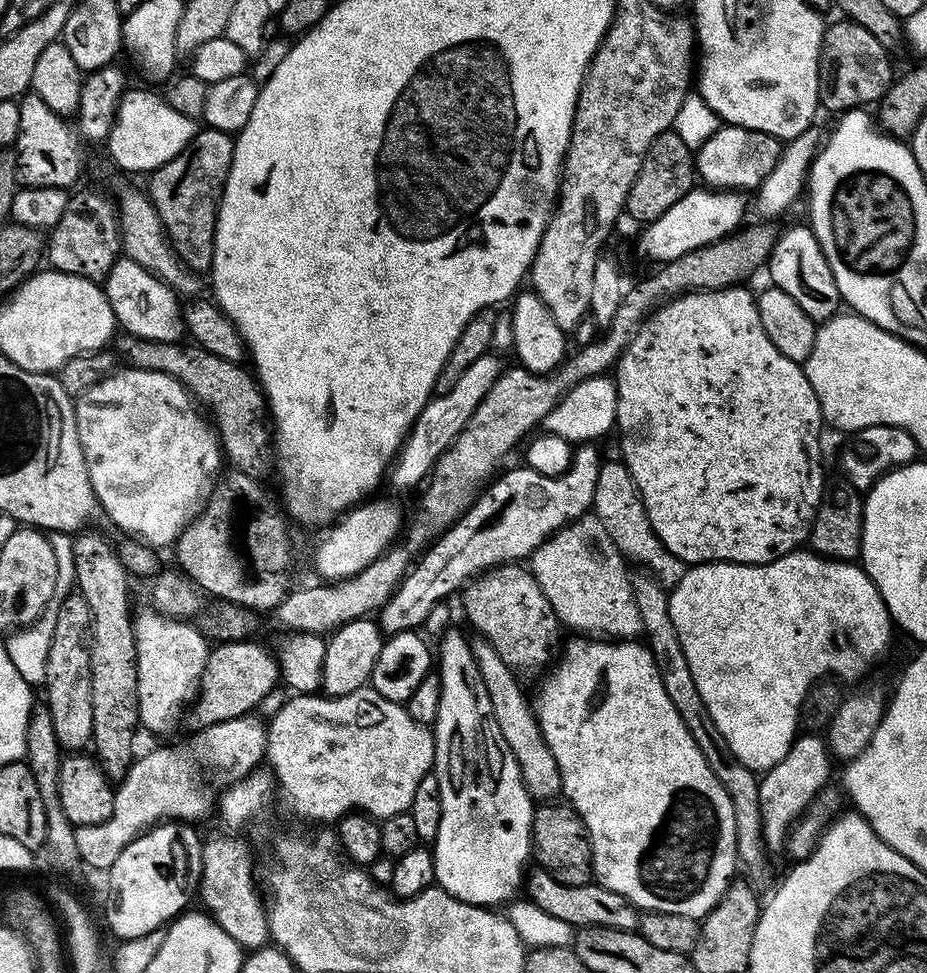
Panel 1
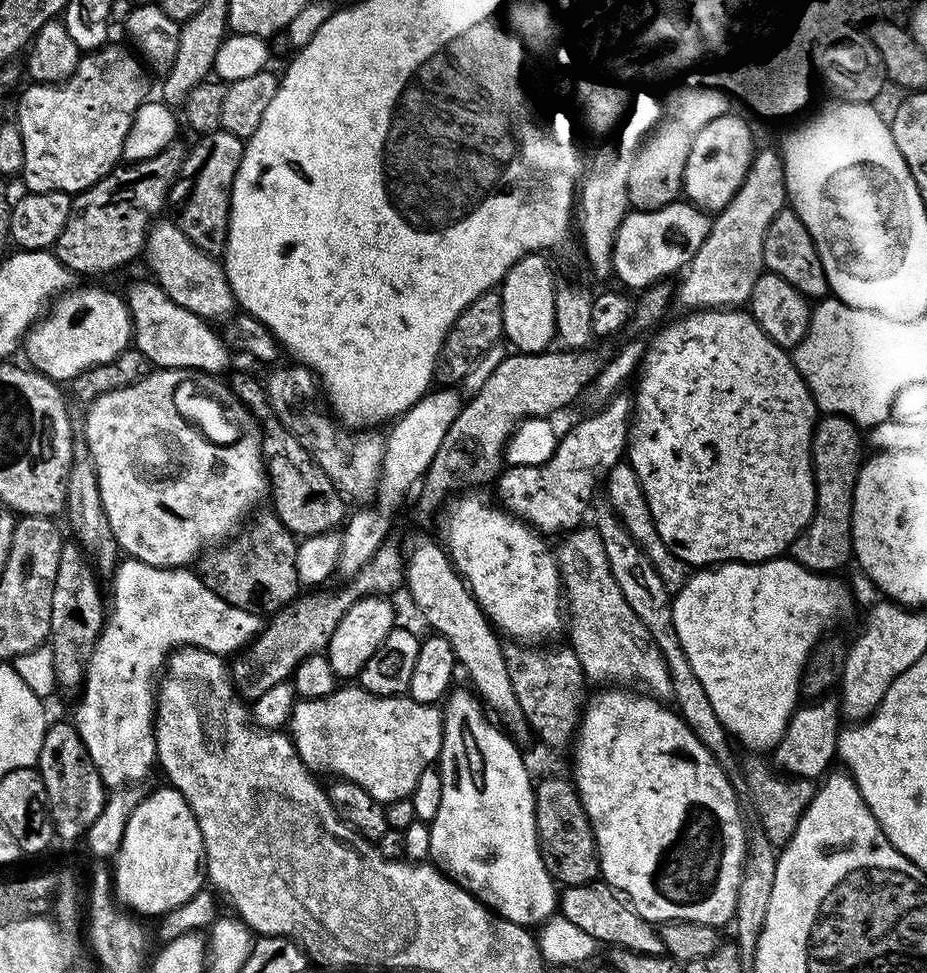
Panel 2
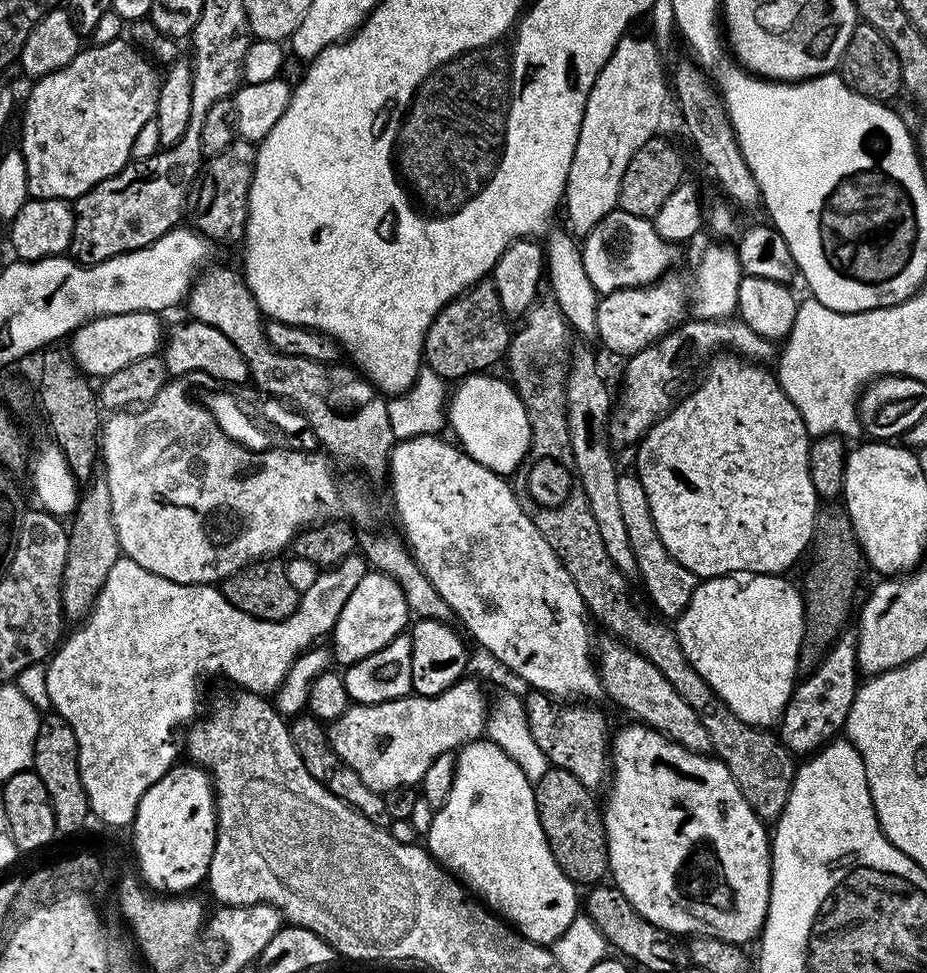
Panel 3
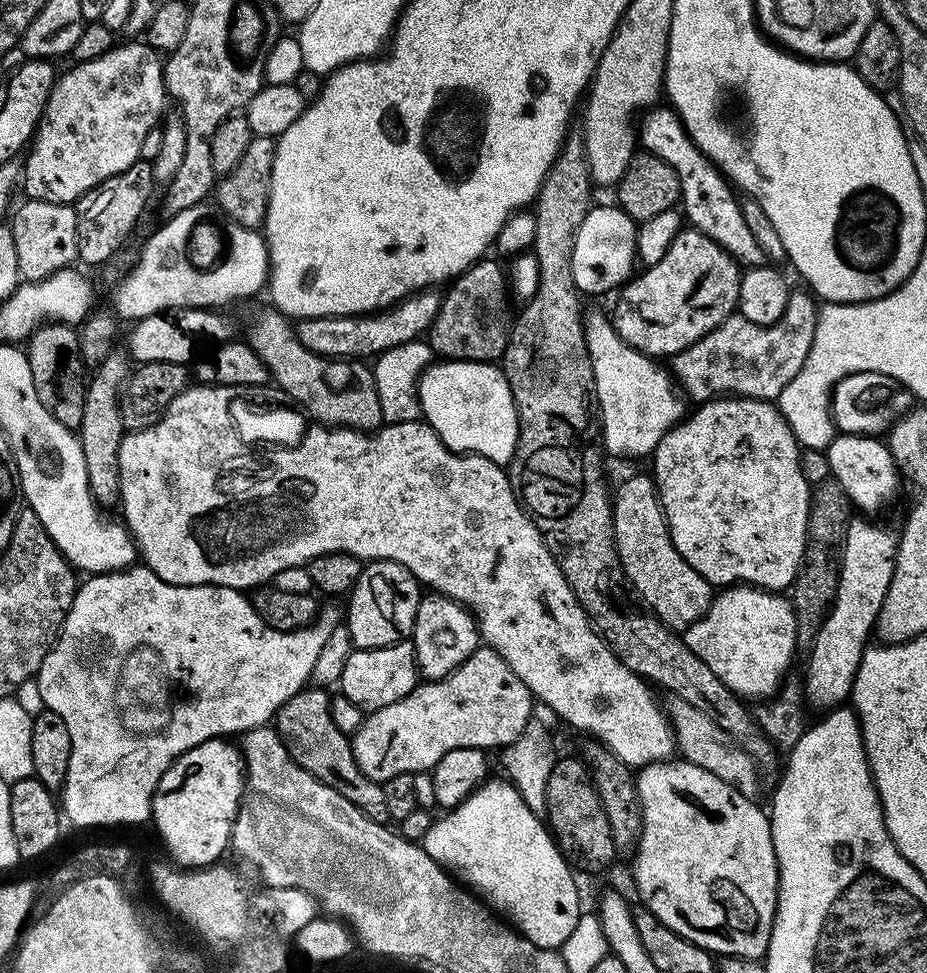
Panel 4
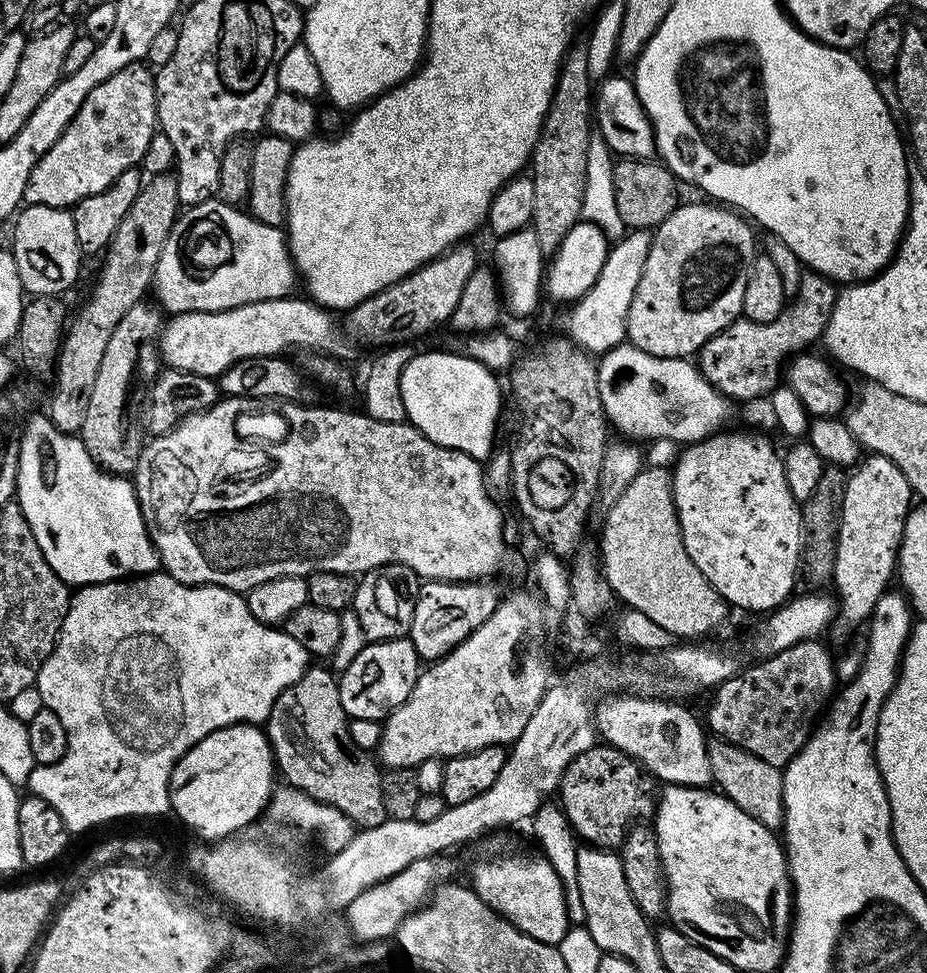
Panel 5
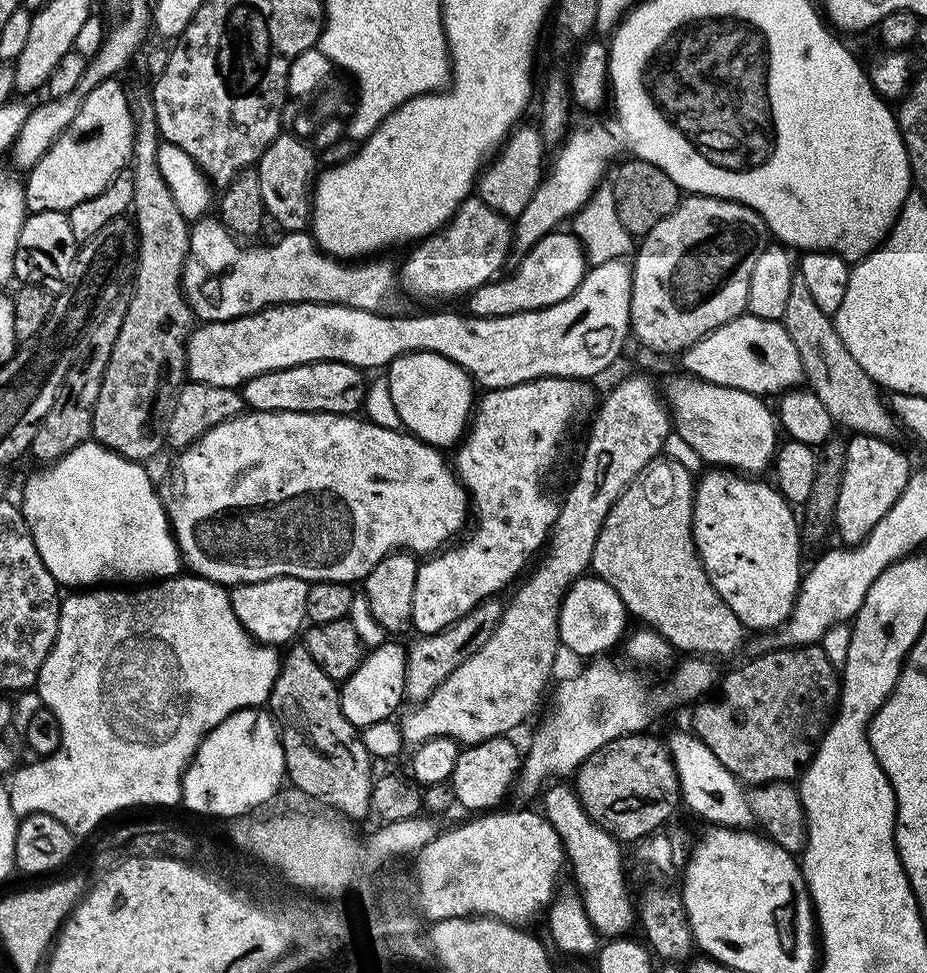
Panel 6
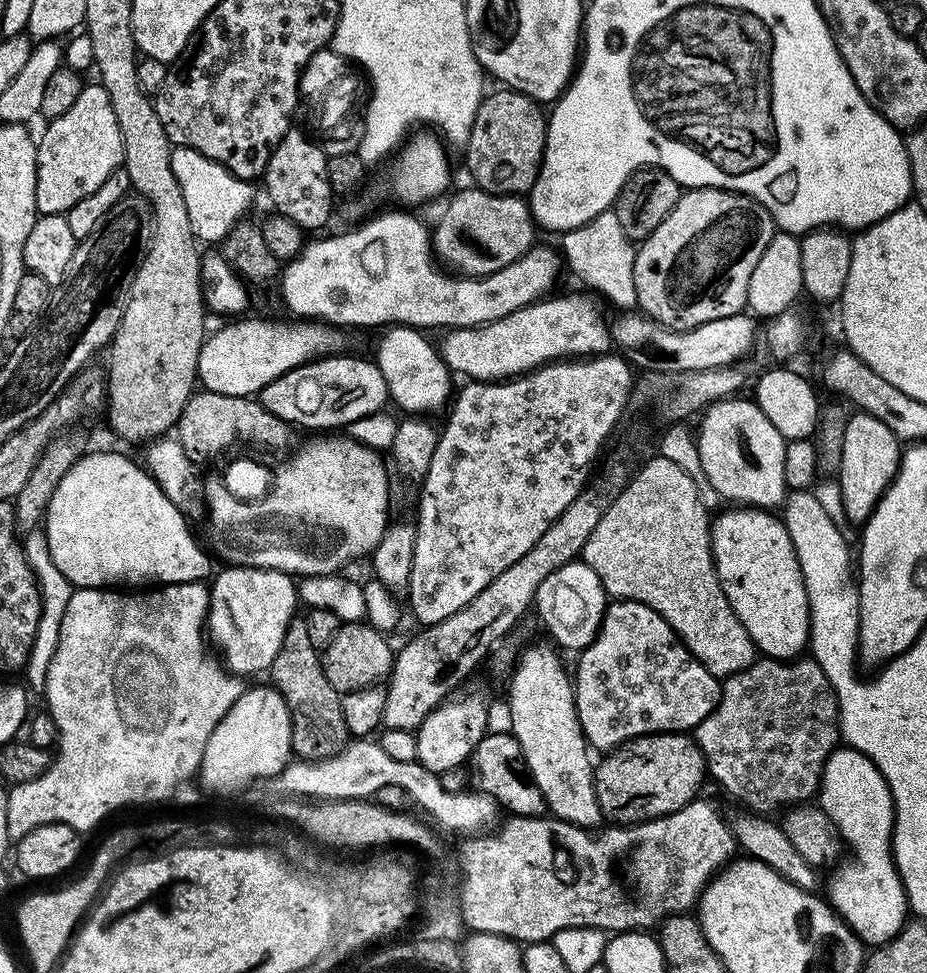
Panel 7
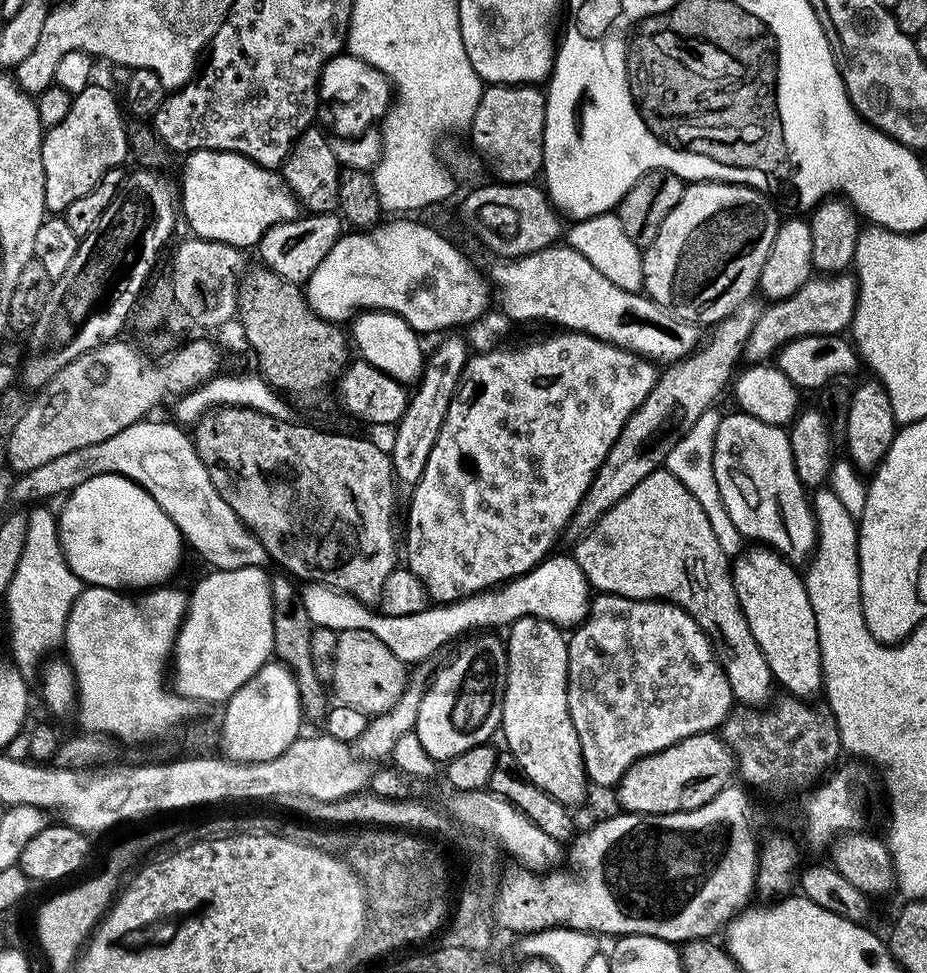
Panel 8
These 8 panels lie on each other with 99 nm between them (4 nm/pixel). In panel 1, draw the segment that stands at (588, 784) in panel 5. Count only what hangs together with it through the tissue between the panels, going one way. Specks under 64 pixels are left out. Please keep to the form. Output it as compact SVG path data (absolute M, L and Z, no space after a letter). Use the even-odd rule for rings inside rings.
M544 802L532 813L532 851L535 863L550 878L566 886L582 886L594 880L592 843L582 818L567 802Z

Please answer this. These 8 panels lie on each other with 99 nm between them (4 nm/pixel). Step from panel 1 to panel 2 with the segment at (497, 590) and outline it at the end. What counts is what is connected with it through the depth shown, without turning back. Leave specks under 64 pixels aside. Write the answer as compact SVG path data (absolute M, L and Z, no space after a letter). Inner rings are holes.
M519 642L504 644L506 674L514 686L514 698L522 706L525 725L536 731L536 736L548 748L567 749L573 743L586 703L586 677L571 646L525 646Z

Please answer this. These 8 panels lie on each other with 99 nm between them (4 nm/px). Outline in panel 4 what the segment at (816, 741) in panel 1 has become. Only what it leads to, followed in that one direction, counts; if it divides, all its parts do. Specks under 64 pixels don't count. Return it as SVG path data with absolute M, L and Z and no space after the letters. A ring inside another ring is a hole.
M849 519L844 535L836 597L811 648L807 649L808 665L802 671L805 701L819 710L841 707L851 697L862 654L870 646L868 635L873 635L886 590L890 590L890 578L894 578L897 533L884 524L875 524L872 521L875 519L856 519Z

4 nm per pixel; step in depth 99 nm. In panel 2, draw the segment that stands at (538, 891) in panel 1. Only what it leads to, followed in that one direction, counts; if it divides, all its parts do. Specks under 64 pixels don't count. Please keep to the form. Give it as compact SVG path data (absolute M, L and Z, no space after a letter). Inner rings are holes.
M593 882L564 888L558 896L558 912L586 934L590 934L597 945L608 944L612 948L625 948L650 956L665 955L659 927L653 921L642 918L642 914L634 911L627 899L608 884Z

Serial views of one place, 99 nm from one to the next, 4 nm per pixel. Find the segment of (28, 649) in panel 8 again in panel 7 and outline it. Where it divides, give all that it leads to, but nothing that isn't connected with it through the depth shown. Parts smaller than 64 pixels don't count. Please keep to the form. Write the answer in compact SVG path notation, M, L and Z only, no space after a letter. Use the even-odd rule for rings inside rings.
M42 528L25 533L22 543L26 560L30 563L32 573L36 578L36 584L40 590L40 618L38 630L35 631L34 642L31 652L24 667L24 675L29 684L36 689L36 692L43 691L46 682L46 674L49 672L50 662L53 660L54 650L57 649L58 638L60 637L62 617L69 605L70 598L75 592L75 585L72 585L68 578L54 564L50 555L49 540Z

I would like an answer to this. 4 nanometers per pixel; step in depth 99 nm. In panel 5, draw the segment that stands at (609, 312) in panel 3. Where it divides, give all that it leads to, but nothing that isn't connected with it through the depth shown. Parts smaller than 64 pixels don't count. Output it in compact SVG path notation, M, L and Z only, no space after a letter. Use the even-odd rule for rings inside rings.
M704 202L708 204L687 204L681 203L652 232L652 245L650 254L646 254L646 266L642 266L642 278L638 278L638 290L634 290L634 298L630 302L628 311L628 334L627 339L638 350L646 350L646 354L654 354L658 358L692 358L700 351L700 347L710 338L726 330L724 320L731 324L740 319L744 311L742 298L746 298L746 278L750 278L752 264L758 255L758 236L752 233L753 225L739 211L728 206L721 206L716 202Z

